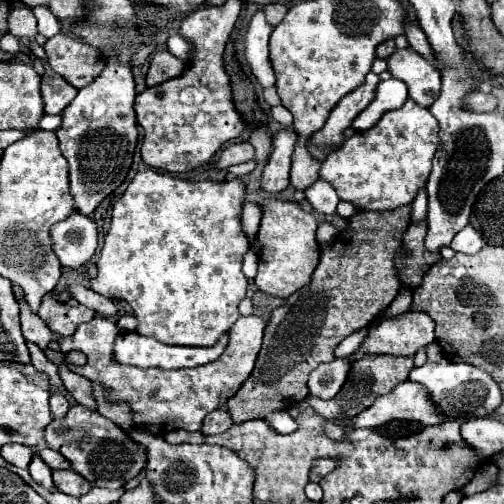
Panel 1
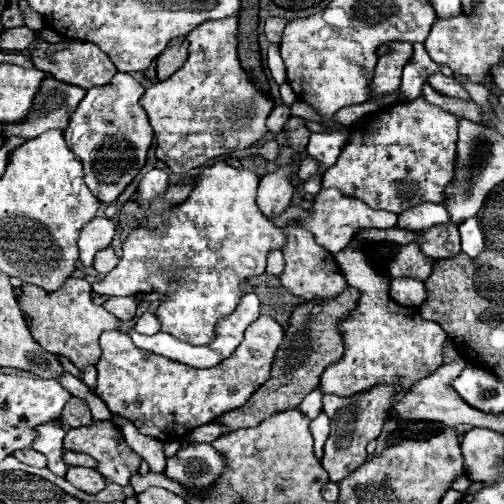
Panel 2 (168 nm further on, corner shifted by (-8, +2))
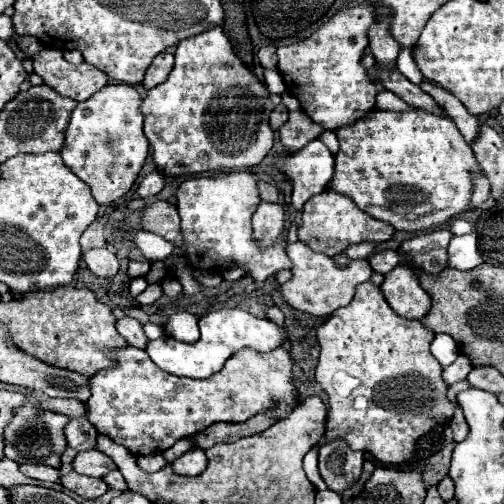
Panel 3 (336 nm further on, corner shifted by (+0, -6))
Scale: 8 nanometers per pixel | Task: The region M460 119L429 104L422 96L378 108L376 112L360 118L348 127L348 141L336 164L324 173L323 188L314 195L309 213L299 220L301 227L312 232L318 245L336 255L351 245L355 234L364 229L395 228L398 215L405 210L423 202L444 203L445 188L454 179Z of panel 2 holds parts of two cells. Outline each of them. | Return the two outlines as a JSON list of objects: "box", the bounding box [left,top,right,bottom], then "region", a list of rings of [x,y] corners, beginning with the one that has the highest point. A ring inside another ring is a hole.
[{"box":[322,96,460,215],"region":[[[422,96],[378,108],[348,127],[348,141],[336,164],[324,173],[322,186],[337,188],[347,196],[359,198],[370,208],[387,210],[396,215],[423,202],[442,204],[446,201],[445,188],[454,179],[460,119],[429,104]]]},{"box":[299,187,398,255],"region":[[[323,187],[318,194],[314,195],[312,208],[305,218],[299,220],[301,227],[312,232],[316,243],[333,255],[338,254],[351,245],[355,239],[355,234],[364,229],[388,229],[397,227],[398,215],[387,210],[370,208],[359,198],[352,198],[337,188]]]}]

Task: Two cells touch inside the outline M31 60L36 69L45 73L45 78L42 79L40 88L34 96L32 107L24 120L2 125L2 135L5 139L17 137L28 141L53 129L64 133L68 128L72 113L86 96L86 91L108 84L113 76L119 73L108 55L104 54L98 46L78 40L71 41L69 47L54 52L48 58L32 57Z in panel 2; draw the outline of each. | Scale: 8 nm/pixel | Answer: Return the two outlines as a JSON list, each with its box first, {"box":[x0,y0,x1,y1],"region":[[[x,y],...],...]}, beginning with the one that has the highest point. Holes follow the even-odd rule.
[{"box":[32,41,119,90],"region":[[[71,41],[69,47],[48,58],[32,57],[36,69],[83,90],[104,86],[119,70],[107,54],[89,42]]]},{"box":[2,75,86,141],"region":[[[45,75],[42,79],[40,88],[34,96],[34,101],[32,102],[32,107],[26,114],[24,120],[20,122],[15,122],[13,124],[3,124],[2,125],[2,135],[5,139],[11,137],[17,137],[19,139],[24,139],[25,141],[32,140],[43,132],[48,130],[66,131],[69,125],[72,113],[75,112],[80,101],[86,96],[86,91],[78,86],[70,85],[67,82],[59,82],[51,75]]]}]

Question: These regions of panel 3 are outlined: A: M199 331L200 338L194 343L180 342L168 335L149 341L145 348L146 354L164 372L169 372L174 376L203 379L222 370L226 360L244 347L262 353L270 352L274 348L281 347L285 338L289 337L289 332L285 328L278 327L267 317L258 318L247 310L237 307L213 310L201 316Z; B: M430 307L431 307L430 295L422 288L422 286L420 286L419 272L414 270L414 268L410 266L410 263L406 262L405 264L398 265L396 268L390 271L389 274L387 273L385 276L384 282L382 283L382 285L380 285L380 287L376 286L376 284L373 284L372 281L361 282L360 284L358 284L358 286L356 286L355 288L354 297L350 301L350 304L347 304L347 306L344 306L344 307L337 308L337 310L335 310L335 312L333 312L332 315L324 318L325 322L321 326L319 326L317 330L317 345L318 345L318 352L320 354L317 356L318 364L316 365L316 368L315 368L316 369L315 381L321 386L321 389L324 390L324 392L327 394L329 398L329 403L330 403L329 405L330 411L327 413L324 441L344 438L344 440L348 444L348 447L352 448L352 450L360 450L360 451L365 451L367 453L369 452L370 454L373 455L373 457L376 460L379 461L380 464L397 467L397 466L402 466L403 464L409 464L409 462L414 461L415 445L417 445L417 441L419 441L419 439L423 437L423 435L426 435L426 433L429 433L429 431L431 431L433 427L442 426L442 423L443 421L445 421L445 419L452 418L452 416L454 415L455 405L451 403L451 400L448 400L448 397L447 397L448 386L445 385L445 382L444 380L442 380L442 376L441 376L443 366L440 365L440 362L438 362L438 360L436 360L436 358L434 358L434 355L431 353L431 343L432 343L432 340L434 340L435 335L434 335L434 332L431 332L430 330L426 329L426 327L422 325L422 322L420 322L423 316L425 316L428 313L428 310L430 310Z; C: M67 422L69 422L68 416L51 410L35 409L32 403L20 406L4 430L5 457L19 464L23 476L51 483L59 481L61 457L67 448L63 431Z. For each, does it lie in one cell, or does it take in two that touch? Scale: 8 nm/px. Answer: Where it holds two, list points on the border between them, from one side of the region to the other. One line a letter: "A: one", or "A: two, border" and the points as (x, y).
A: one
B: two, border (379, 287), (387, 303), (397, 313), (403, 317), (419, 320)
C: two, border (19, 464), (22, 462), (37, 462), (58, 469)

